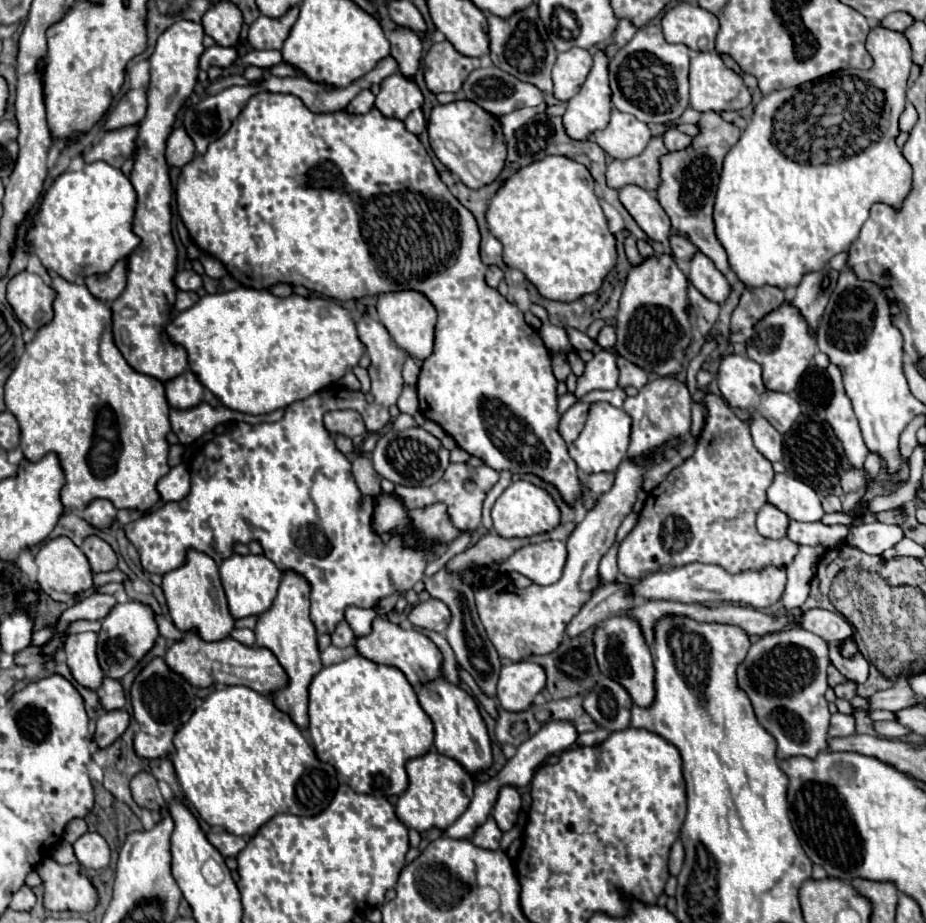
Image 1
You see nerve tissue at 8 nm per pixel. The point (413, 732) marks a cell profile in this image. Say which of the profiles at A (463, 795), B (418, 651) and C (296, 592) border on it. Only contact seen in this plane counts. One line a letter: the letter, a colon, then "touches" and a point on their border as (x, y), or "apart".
A: touches (406, 771)
B: touches (390, 666)
C: touches (307, 699)

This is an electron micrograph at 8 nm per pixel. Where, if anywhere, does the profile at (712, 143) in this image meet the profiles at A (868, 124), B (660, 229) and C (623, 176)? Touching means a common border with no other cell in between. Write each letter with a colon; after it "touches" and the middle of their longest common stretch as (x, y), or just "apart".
A: touches (713, 204)
B: touches (664, 212)
C: touches (658, 171)

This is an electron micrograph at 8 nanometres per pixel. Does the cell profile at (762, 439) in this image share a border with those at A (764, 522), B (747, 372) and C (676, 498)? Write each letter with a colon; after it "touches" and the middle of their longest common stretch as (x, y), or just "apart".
A: apart
B: touches (770, 423)
C: touches (756, 447)

